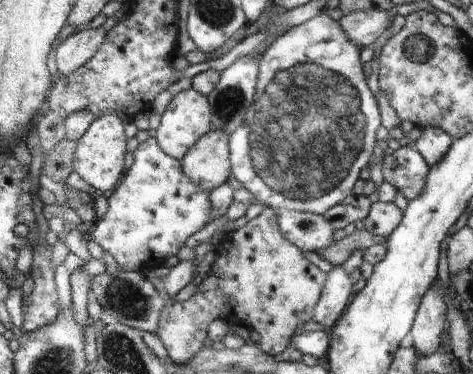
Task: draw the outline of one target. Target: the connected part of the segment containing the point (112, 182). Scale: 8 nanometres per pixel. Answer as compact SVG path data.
M108 114L108 116L98 118L92 124L92 128L88 130L88 134L78 142L74 168L88 182L88 186L94 192L108 196L122 184L122 180L126 176L124 158L128 152L130 150L128 150L128 140L126 140L126 132L124 132L124 120L116 114Z

